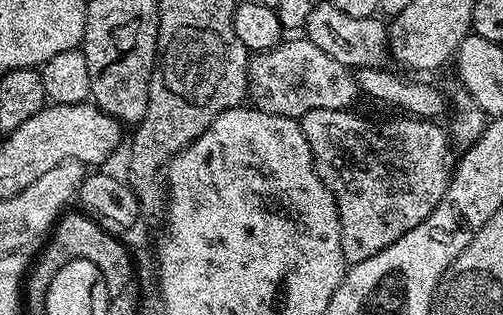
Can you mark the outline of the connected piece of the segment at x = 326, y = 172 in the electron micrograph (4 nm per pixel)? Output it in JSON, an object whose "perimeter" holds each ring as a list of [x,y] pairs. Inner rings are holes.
{"perimeter":[[[347,108],[342,110],[310,110],[305,116],[299,117],[302,134],[306,134],[306,142],[310,142],[310,154],[314,158],[318,178],[322,178],[322,182],[332,192],[332,197],[334,197],[338,206],[340,232],[342,234],[342,254],[344,255],[345,265],[351,266],[358,262],[366,262],[366,258],[370,258],[374,254],[386,250],[386,246],[398,242],[398,238],[402,238],[402,234],[406,234],[406,230],[414,230],[414,226],[418,226],[418,222],[425,220],[434,210],[434,206],[438,206],[438,202],[442,202],[442,198],[448,189],[448,182],[452,178],[454,167],[452,148],[454,149],[454,144],[446,131],[445,125],[443,128],[440,122],[436,120],[413,118],[407,114],[397,115],[396,118],[397,120],[384,120],[379,124],[378,121],[367,120],[366,117],[359,116],[356,110]]]}

